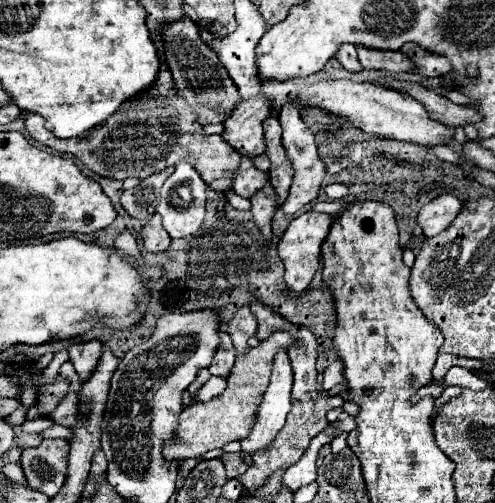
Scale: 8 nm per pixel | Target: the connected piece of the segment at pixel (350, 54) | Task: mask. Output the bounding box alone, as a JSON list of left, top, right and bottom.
[334,44,362,72]

